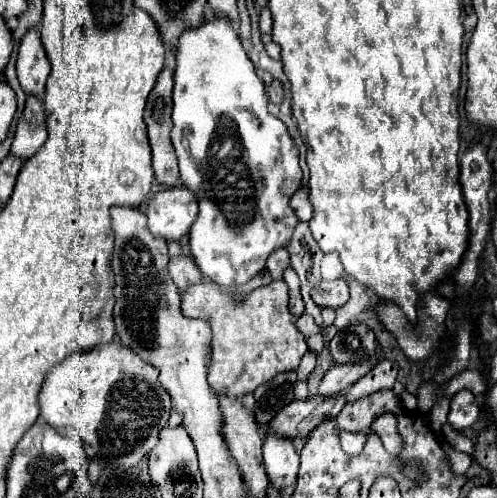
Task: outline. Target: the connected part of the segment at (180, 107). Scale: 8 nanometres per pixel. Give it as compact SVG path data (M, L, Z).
M217 16L213 22L203 22L201 28L187 30L179 38L175 90L173 90L173 132L171 132L171 138L173 138L173 148L177 152L181 182L183 182L183 186L189 186L189 190L193 190L195 196L199 198L199 216L197 216L197 220L191 226L191 232L189 232L189 248L191 248L191 256L195 260L195 266L201 270L203 278L215 282L217 286L239 288L239 286L247 284L251 278L255 278L259 272L267 270L267 258L277 248L285 248L289 244L289 240L293 236L293 230L299 224L299 218L295 218L295 212L291 210L291 196L301 186L303 174L301 174L301 166L299 166L299 150L297 150L295 142L291 140L291 136L287 132L287 126L277 116L273 116L269 112L269 96L265 92L265 84L257 76L255 66L249 60L249 56L245 54L231 22L223 16Z

